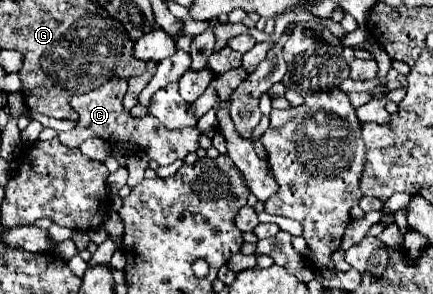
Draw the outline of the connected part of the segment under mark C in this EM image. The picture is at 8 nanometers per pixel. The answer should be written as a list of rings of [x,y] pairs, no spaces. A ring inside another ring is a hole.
[[[113,77],[101,89],[95,89],[91,93],[83,93],[83,95],[75,95],[71,99],[71,107],[79,113],[77,127],[73,131],[59,133],[57,135],[59,141],[63,145],[67,145],[67,147],[79,147],[89,137],[101,137],[101,139],[108,142],[112,147],[132,148],[133,145],[139,150],[145,149],[145,153],[149,155],[149,159],[155,159],[159,165],[171,165],[175,159],[183,159],[187,153],[199,149],[199,131],[195,131],[195,129],[169,131],[153,115],[145,115],[141,119],[131,117],[121,107],[121,99],[123,99],[127,88],[127,79]]]

